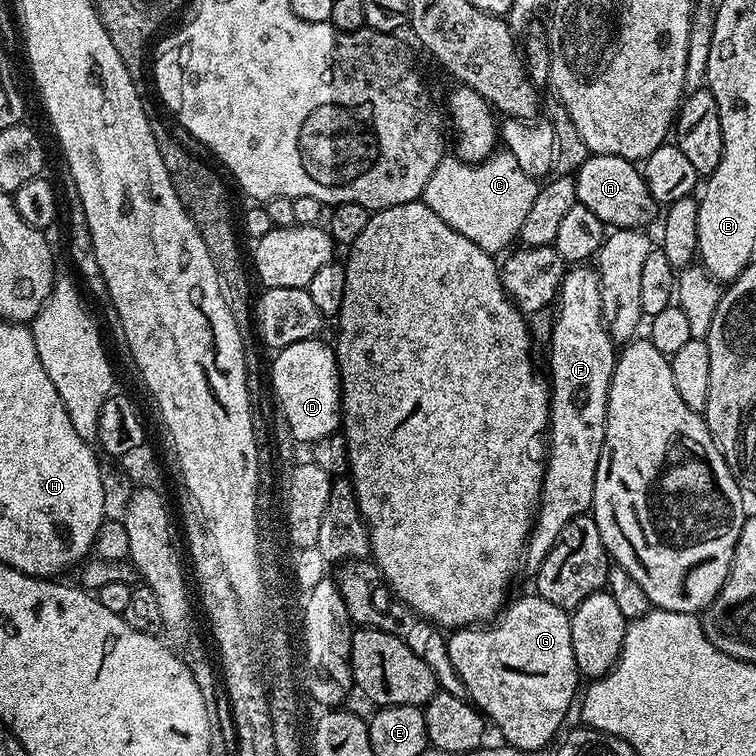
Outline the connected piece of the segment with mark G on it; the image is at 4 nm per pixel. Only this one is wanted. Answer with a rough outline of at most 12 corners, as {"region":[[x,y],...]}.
{"region":[[535,594],[447,637],[467,697],[532,754],[578,696],[569,613]]}

